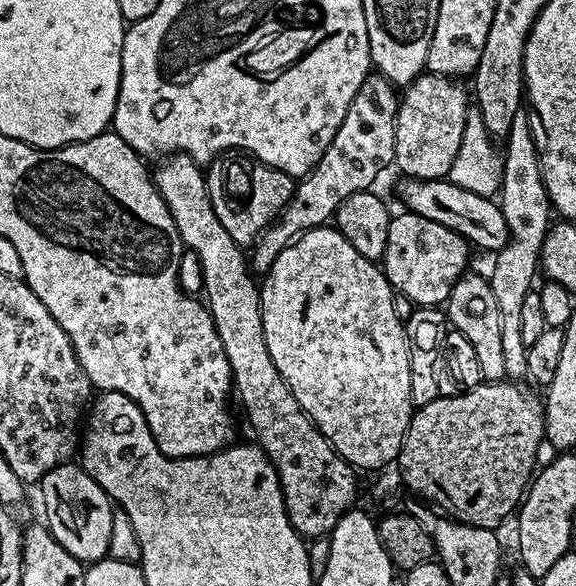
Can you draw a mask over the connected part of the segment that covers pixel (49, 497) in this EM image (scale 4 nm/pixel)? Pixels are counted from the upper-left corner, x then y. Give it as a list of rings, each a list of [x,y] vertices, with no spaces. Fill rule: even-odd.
[[[64,464],[53,468],[43,477],[43,481],[38,483],[37,490],[43,493],[43,510],[47,513],[45,525],[61,544],[61,548],[65,548],[65,552],[69,552],[78,562],[84,564],[99,562],[108,557],[109,536],[113,536],[113,516],[117,510],[101,484],[97,484],[97,480],[93,480],[93,476],[89,476],[89,472],[84,470],[82,465]]]

